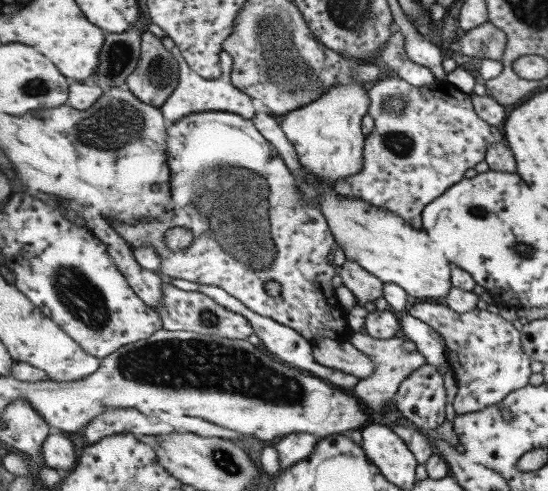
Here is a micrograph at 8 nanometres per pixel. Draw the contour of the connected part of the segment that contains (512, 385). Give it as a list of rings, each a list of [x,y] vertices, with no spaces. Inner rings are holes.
[[[425,301],[409,305],[405,312],[432,327],[444,340],[449,369],[453,373],[456,388],[458,388],[451,403],[455,414],[470,414],[482,410],[484,407],[494,406],[496,403],[502,402],[502,399],[505,399],[506,395],[512,391],[521,389],[528,384],[531,374],[528,365],[531,359],[522,351],[519,331],[512,326],[510,321],[487,310],[474,308],[464,313],[458,313],[450,309],[448,305]]]

